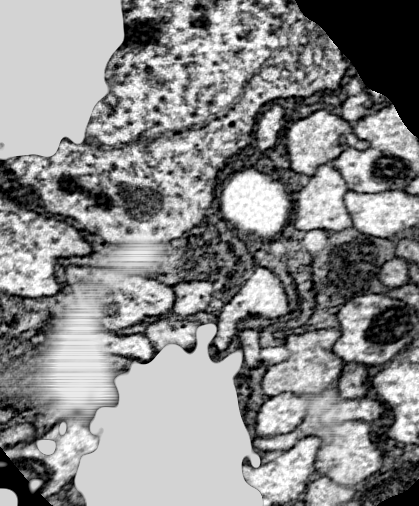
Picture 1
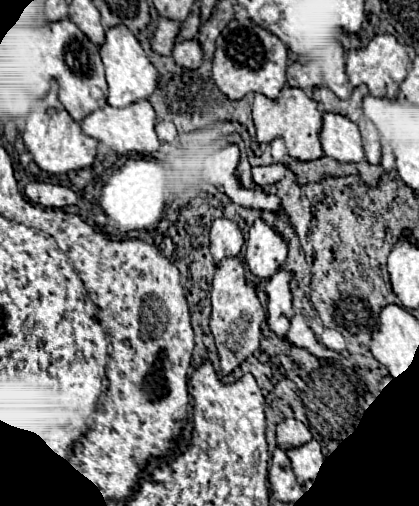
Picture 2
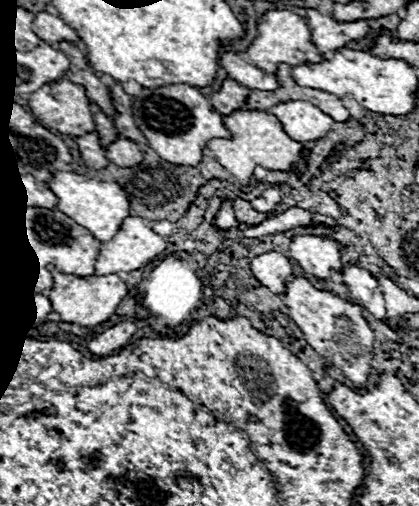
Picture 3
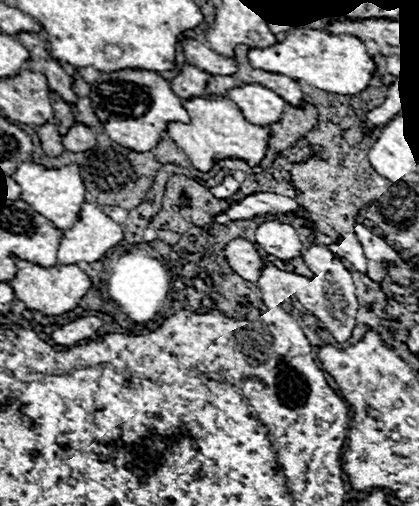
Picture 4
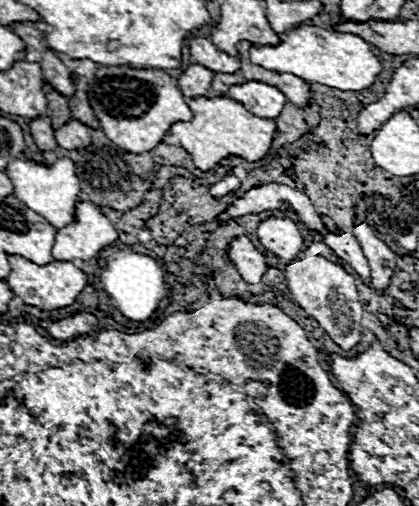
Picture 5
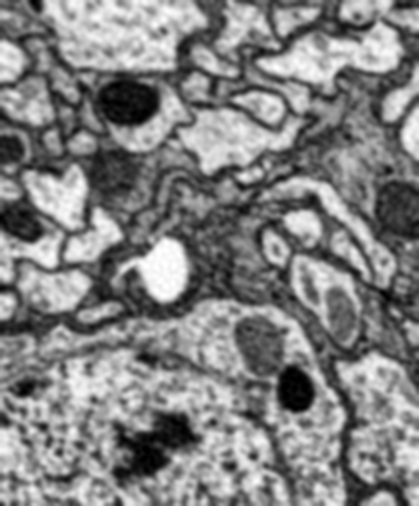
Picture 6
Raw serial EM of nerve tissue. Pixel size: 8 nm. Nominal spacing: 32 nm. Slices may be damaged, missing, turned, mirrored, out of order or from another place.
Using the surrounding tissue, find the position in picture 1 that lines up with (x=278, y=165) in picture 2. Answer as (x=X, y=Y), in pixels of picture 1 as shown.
(x=254, y=353)

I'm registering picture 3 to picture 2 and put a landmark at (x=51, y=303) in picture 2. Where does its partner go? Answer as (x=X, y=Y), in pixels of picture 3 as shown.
(x=177, y=440)

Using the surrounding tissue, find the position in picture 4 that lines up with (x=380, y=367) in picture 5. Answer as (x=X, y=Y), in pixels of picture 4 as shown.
(x=376, y=363)

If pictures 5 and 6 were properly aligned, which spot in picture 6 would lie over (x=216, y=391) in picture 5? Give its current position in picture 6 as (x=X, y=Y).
(x=219, y=392)

